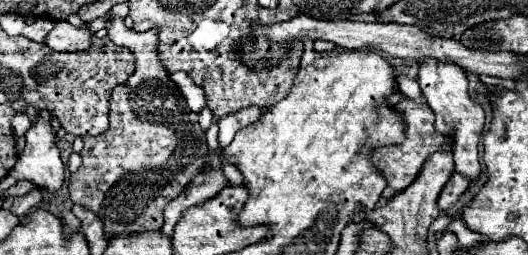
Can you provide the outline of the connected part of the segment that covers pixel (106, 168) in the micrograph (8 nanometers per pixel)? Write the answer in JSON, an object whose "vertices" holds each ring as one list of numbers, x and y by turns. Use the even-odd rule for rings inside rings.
{"vertices":[[115,17,107,25,107,35,113,43,123,45,135,53,137,67,131,79,123,85,113,89,109,99,109,129,97,137,83,137,83,151,81,151,81,167,69,179,69,197,73,203,79,203,93,211,105,225,105,239,115,235,131,235,131,233,145,233,157,231,163,225,163,207,177,197,185,185,205,169,205,157,209,157,205,131,199,125,199,113,193,113,181,95,179,87,171,79,169,71,159,59,157,29,149,31,135,31,125,27,121,17]]}

